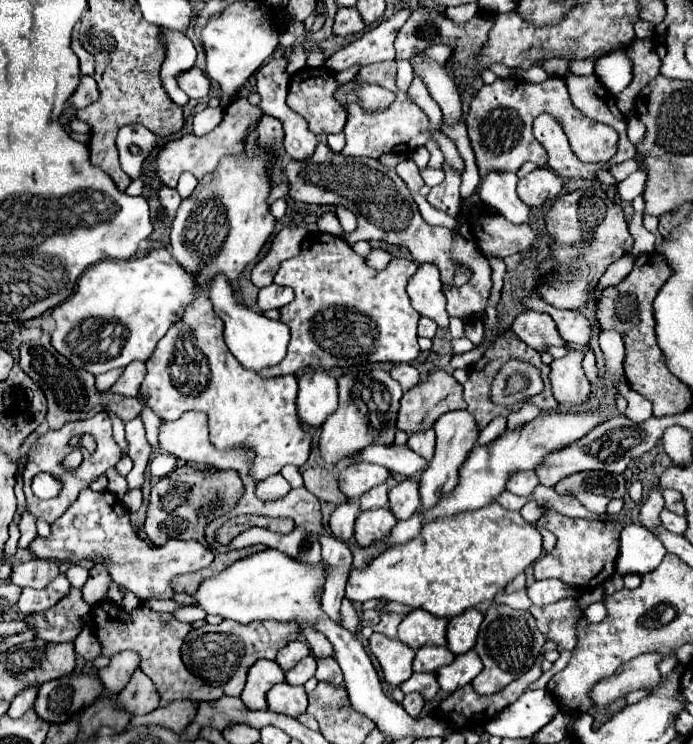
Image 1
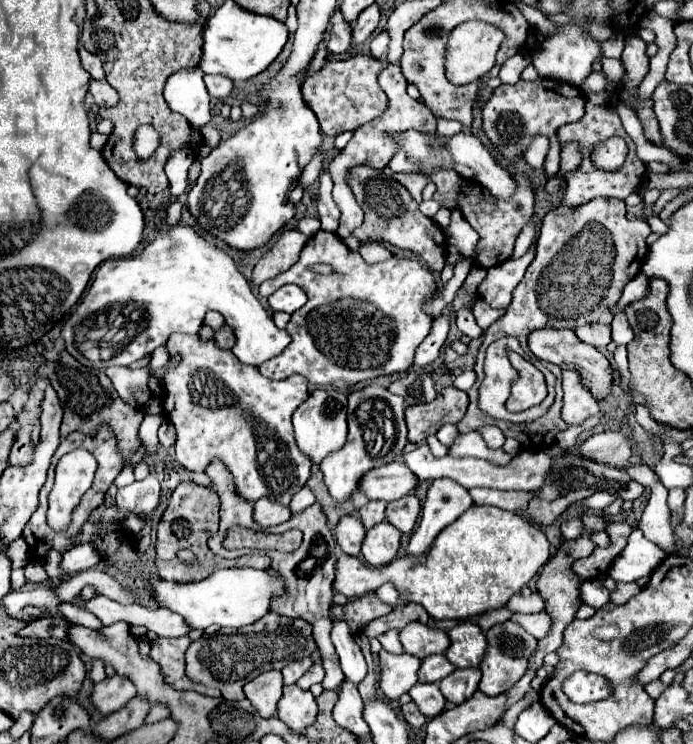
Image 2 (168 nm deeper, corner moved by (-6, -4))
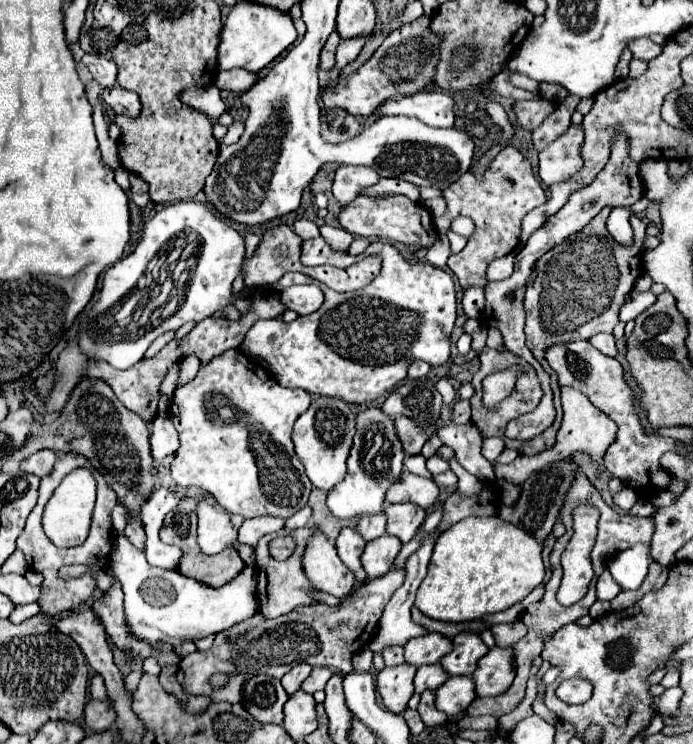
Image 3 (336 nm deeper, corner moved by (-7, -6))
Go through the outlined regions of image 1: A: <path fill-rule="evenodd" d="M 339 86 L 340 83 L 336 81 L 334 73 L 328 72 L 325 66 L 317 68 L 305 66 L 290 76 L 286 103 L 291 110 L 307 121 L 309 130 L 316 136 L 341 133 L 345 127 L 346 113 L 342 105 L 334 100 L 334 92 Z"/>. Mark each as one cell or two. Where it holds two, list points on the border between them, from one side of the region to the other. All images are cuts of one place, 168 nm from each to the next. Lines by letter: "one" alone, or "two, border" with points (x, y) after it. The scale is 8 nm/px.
A: one

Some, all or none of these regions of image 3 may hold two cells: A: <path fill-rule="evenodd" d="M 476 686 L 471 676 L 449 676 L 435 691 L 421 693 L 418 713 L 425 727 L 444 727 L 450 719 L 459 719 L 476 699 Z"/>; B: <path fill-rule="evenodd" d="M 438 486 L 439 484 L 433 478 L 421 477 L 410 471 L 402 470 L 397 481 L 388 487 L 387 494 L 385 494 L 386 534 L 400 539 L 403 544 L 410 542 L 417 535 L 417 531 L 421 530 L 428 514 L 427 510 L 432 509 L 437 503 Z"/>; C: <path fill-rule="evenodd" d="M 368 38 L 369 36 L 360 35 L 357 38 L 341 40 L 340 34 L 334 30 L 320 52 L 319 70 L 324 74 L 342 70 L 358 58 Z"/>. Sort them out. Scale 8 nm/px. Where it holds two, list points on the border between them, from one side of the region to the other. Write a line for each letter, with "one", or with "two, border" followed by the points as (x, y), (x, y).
A: two, border (435, 691), (434, 704), (450, 718)
B: two, border (386, 505), (396, 502), (413, 502), (426, 510)
C: two, border (341, 40), (335, 50), (334, 70)

